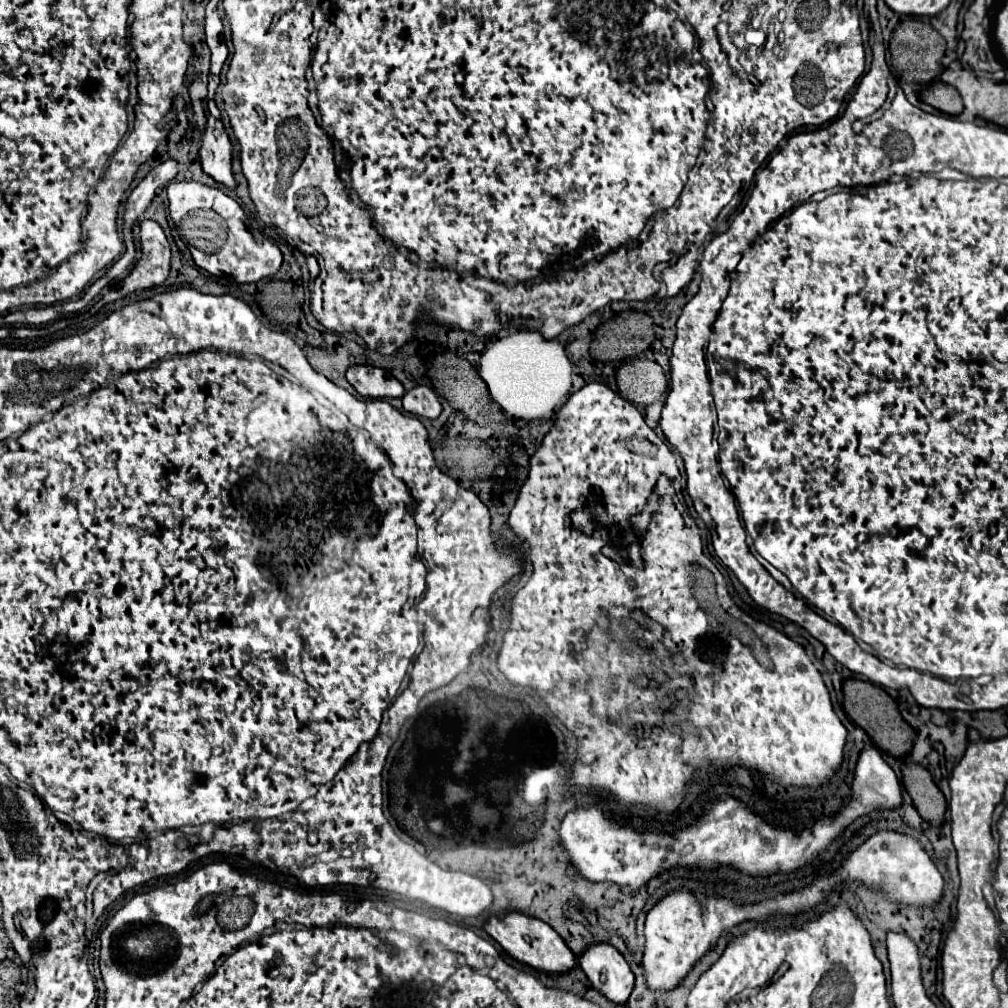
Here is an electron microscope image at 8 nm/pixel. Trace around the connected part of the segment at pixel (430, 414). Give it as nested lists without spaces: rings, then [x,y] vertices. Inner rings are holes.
[[[418,385],[412,391],[408,391],[402,397],[402,401],[404,401],[404,411],[408,411],[416,417],[436,419],[442,413],[442,403],[440,403],[438,395],[426,385]]]

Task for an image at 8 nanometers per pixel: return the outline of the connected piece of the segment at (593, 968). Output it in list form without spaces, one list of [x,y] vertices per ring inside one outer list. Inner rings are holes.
[[[594,943],[586,955],[578,957],[578,967],[604,997],[614,1003],[628,1001],[634,989],[634,975],[626,959],[610,943]]]

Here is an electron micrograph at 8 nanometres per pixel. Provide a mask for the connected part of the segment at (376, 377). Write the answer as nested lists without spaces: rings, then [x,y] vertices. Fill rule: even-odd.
[[[352,365],[346,371],[348,383],[362,395],[362,397],[402,397],[404,387],[402,383],[392,377],[388,371],[370,367],[370,365]]]

